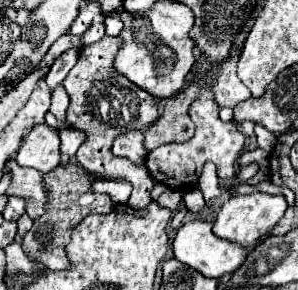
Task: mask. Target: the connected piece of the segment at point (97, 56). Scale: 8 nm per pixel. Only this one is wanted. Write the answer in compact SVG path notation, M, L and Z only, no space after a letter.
M104 36L102 40L80 50L76 66L68 72L66 80L62 82L70 96L70 108L68 108L66 120L70 126L80 128L88 134L86 144L82 144L74 156L76 162L82 168L86 168L88 172L94 172L96 178L128 180L134 186L128 204L132 208L140 210L152 202L150 190L154 186L154 178L150 176L150 172L144 164L142 166L134 165L126 158L114 156L112 140L118 134L124 134L130 130L144 130L150 124L154 124L154 120L158 118L158 108L156 108L156 98L150 96L146 90L138 88L136 84L132 84L126 78L116 78L116 70L114 70L112 62L120 48L120 42L122 40L118 36L116 38Z

